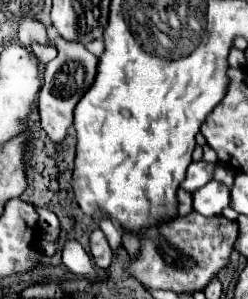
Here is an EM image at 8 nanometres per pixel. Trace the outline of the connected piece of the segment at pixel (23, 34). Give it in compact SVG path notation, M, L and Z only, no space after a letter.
M23 17L18 24L17 32L19 41L26 47L33 42L51 46L46 27L32 18Z

